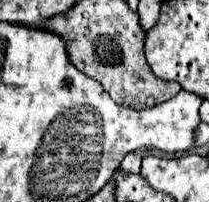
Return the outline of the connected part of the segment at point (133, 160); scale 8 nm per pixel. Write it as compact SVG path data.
M128 153L122 163L120 163L120 169L126 171L126 173L140 173L140 155L138 153Z

